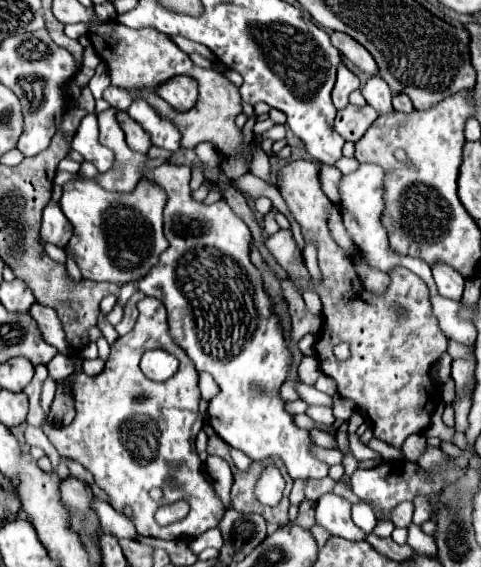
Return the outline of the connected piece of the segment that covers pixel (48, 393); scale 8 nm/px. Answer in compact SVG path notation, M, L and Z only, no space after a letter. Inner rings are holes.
M46 378L44 386L42 386L42 410L44 414L50 414L50 404L54 400L56 394L56 382L52 378Z

